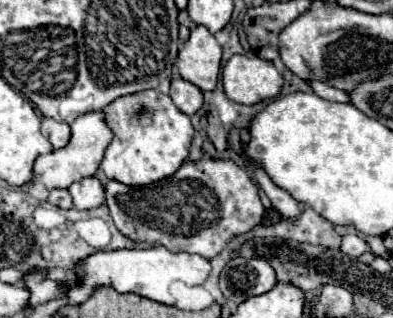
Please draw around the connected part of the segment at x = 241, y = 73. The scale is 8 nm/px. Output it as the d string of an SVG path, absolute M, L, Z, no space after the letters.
M255 53L233 55L223 67L225 95L241 105L255 105L281 93L283 77L273 63L259 59Z

